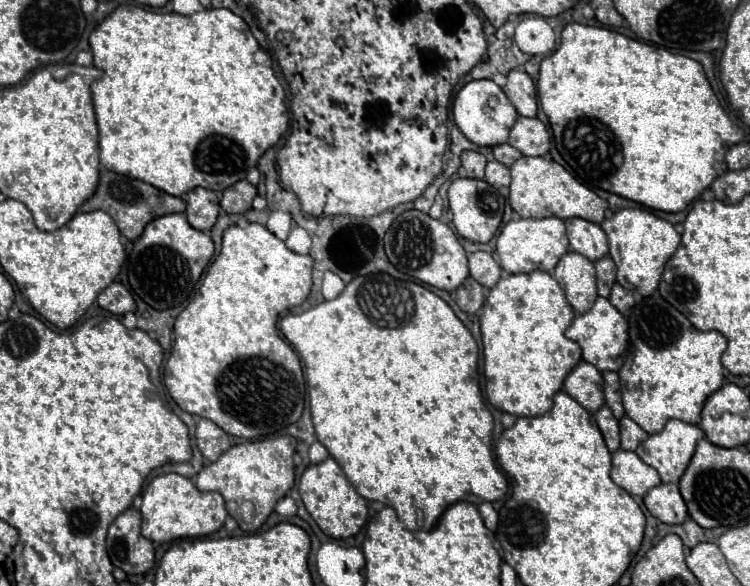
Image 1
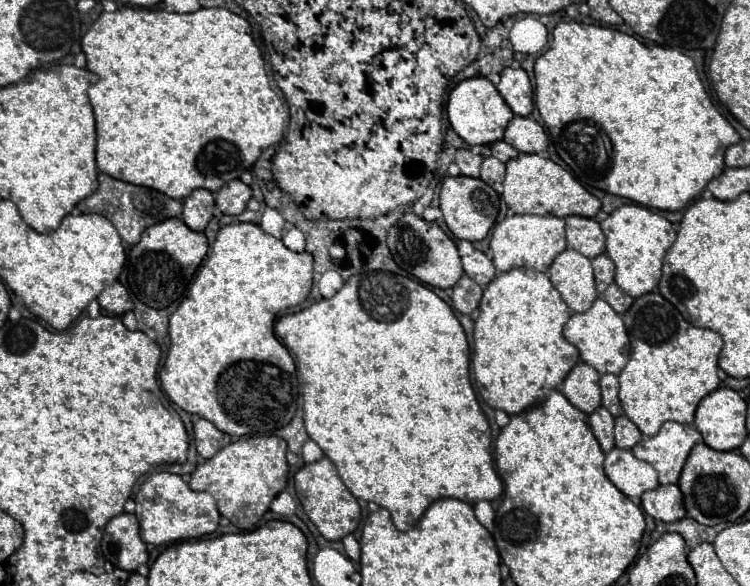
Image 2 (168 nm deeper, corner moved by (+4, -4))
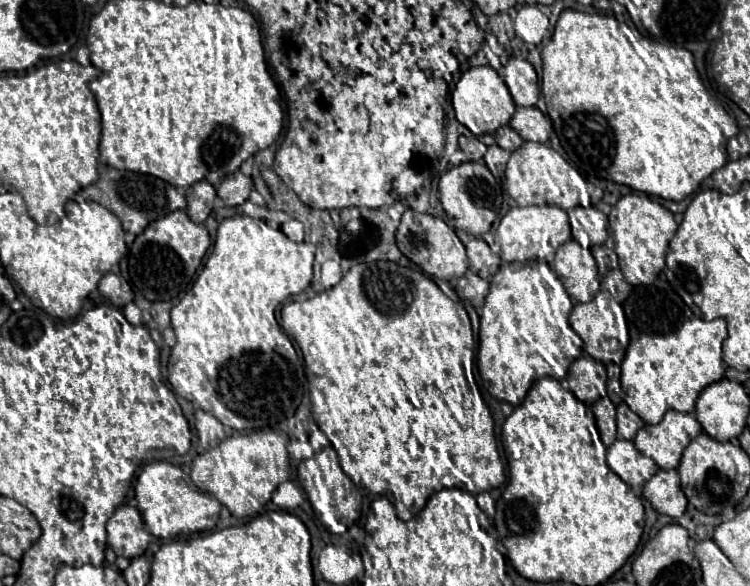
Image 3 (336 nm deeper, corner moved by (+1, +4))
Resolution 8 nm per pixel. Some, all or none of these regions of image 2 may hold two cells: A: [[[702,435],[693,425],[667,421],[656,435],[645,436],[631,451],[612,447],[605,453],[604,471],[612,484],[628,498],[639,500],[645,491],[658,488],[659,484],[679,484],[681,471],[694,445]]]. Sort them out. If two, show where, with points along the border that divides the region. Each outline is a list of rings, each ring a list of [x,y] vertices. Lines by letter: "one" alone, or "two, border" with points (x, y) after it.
A: two, border (631, 451), (641, 460), (645, 460), (655, 470), (659, 483)

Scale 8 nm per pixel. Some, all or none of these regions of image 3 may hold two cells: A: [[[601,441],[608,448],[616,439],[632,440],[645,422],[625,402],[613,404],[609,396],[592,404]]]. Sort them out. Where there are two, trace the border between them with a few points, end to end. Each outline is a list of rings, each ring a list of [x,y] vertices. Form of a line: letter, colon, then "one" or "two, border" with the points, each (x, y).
A: two, border (616, 404), (615, 435), (618, 438)

